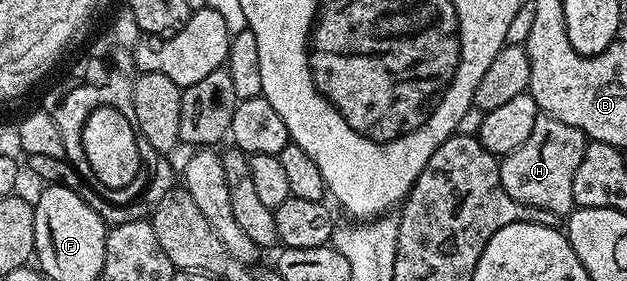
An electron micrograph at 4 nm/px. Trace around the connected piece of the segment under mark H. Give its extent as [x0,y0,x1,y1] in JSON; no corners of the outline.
[500,114,586,217]

